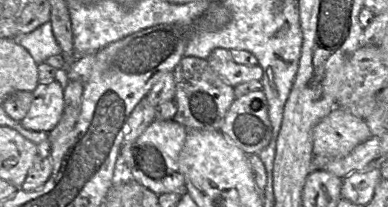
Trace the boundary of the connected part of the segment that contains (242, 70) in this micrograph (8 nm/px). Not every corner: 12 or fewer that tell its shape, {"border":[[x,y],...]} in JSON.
{"border":[[230,50],[206,61],[232,87],[263,77],[261,66],[237,64]]}

